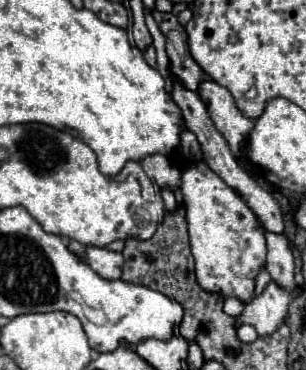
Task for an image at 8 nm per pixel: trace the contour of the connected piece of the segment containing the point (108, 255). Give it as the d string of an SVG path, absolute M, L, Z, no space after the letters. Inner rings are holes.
M88 246L86 248L86 258L88 258L88 266L102 278L106 280L116 280L122 274L122 264L124 258L120 252L110 252L108 248L96 248L96 246Z

